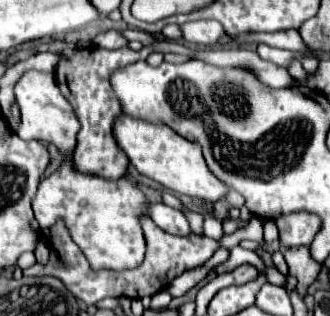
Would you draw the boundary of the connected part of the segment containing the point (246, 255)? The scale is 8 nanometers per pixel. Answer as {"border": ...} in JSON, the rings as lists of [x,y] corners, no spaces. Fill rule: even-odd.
{"border":[[[240,246],[230,248],[228,260],[226,260],[224,264],[220,264],[218,270],[220,270],[220,272],[230,272],[230,270],[234,270],[234,268],[240,266],[240,264],[252,264],[252,266],[256,266],[260,272],[266,272],[266,270],[268,270],[266,264],[260,260],[260,256],[258,256],[256,252],[244,250],[244,248],[240,248]]]}

